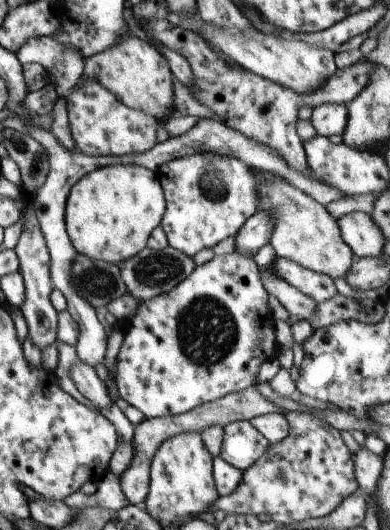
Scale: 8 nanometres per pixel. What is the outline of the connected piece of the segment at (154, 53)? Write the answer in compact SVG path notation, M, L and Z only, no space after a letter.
M124 34L118 44L85 60L84 78L96 80L125 106L146 112L159 122L177 115L170 67L164 55L136 35Z

